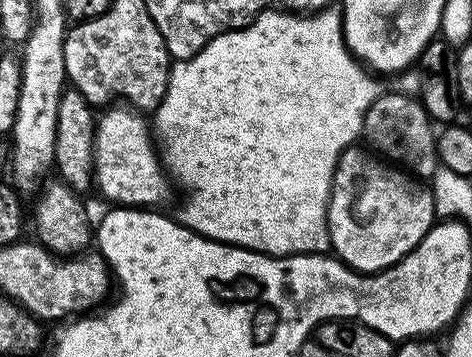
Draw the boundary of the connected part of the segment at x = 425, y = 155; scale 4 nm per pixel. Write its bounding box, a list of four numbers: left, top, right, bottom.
[362,91,439,179]

